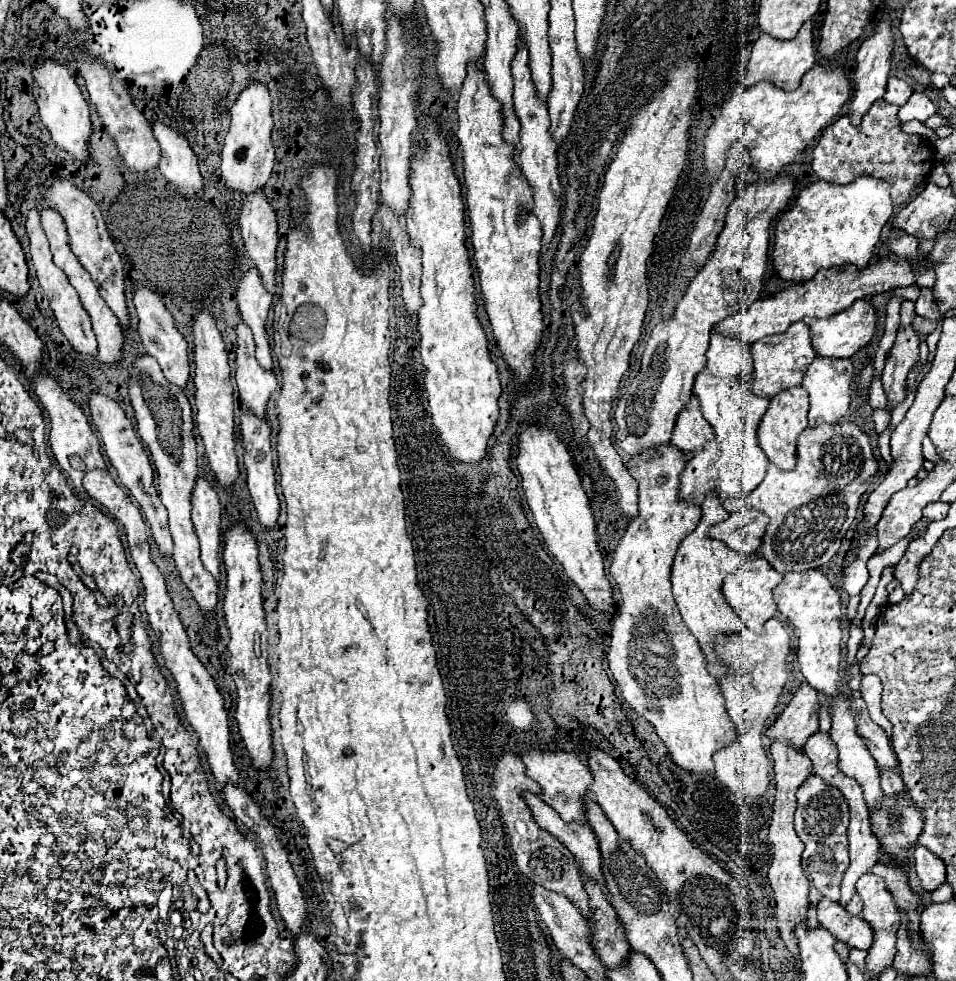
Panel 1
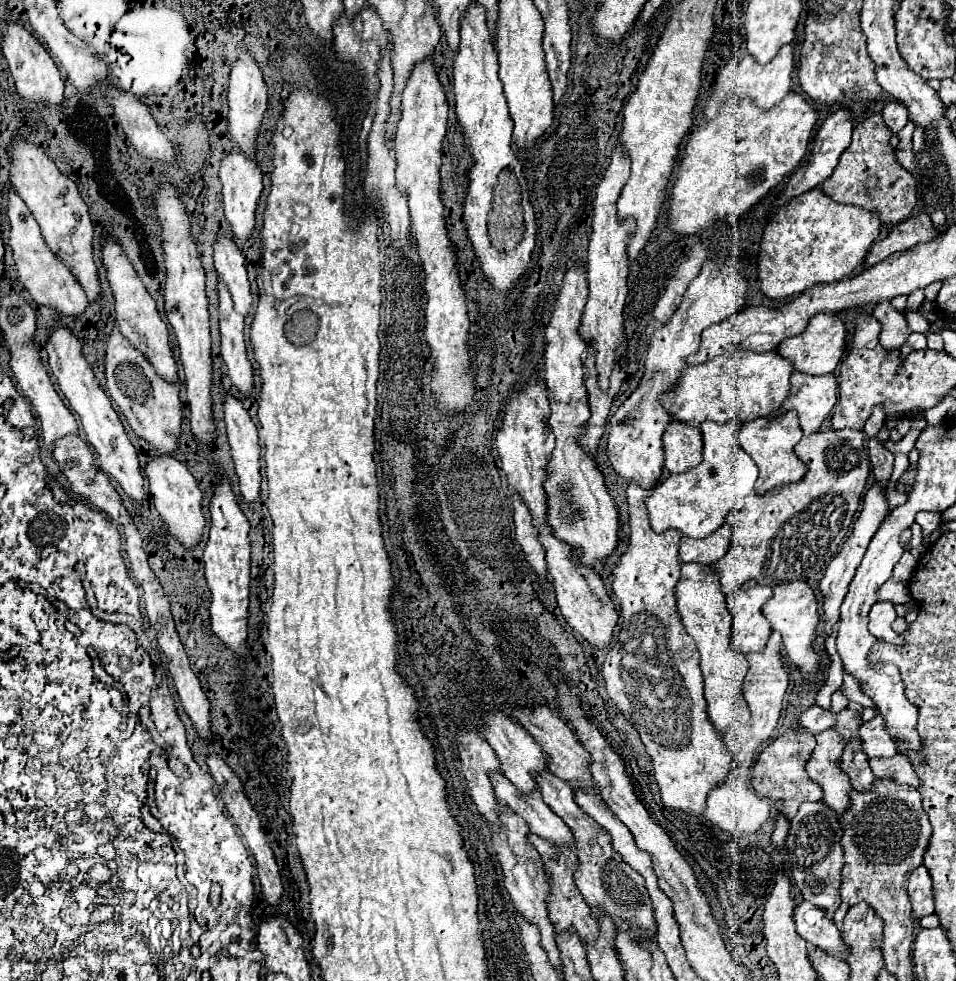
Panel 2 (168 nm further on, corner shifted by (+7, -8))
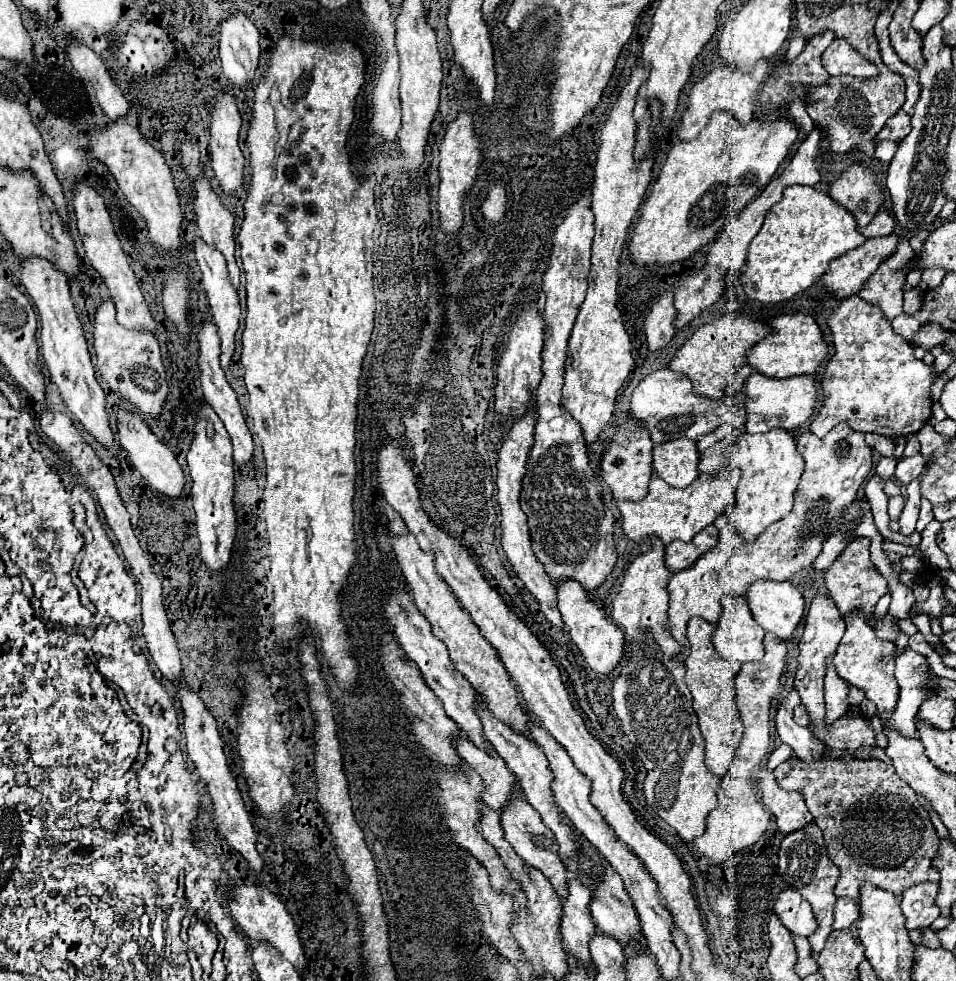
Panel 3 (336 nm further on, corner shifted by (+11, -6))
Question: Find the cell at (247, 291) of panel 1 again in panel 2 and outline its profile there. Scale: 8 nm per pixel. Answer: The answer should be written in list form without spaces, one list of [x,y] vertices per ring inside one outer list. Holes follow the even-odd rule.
[[[219,236],[213,244],[213,262],[217,274],[225,280],[225,284],[231,290],[233,304],[237,312],[247,314],[247,310],[253,304],[247,268],[245,268],[245,256],[239,250],[239,246],[229,236]]]

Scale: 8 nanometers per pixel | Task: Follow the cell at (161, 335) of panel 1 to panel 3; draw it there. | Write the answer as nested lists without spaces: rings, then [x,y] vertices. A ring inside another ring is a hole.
[[[77,182],[77,192],[75,192],[75,200],[73,200],[73,208],[75,208],[75,216],[77,216],[77,228],[85,246],[85,256],[91,262],[91,266],[101,274],[105,286],[109,288],[111,300],[117,306],[117,322],[129,330],[143,330],[143,332],[157,332],[157,322],[151,316],[151,310],[137,286],[135,274],[129,266],[129,260],[121,248],[119,238],[115,236],[113,230],[113,222],[111,216],[105,208],[103,198],[85,182]]]

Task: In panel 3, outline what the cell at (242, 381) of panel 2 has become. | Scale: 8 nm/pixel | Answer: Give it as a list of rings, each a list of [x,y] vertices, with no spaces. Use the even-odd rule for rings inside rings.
[[[197,238],[193,242],[193,246],[195,246],[195,260],[197,260],[197,264],[201,268],[201,274],[203,274],[201,282],[203,282],[203,288],[207,292],[207,300],[209,300],[209,306],[211,306],[213,322],[219,328],[221,366],[223,366],[223,370],[227,370],[231,366],[231,358],[233,358],[233,350],[235,350],[235,332],[237,332],[237,326],[239,326],[239,300],[237,300],[237,292],[235,292],[235,288],[229,282],[225,258],[219,254],[219,250],[209,246],[209,244],[205,244],[201,238]]]

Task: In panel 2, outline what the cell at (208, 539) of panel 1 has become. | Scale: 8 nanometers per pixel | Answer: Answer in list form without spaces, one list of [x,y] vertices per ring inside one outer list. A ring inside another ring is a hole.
[[[147,456],[145,464],[145,476],[149,480],[149,494],[153,496],[155,508],[169,526],[169,532],[185,546],[191,548],[201,540],[203,528],[205,528],[205,516],[201,510],[201,490],[193,478],[193,474],[187,470],[187,466],[173,456]]]

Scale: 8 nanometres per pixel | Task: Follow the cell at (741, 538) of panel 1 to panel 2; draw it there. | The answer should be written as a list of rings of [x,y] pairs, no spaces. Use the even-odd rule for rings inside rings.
[[[725,522],[721,528],[717,528],[707,538],[681,538],[679,544],[679,560],[681,562],[697,562],[697,564],[713,564],[721,560],[721,556],[729,550],[733,528]]]

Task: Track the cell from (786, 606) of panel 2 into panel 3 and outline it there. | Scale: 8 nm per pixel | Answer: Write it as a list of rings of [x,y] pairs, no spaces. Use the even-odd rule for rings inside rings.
[[[757,580],[747,590],[747,602],[757,624],[783,640],[787,640],[805,610],[805,598],[791,582]]]

